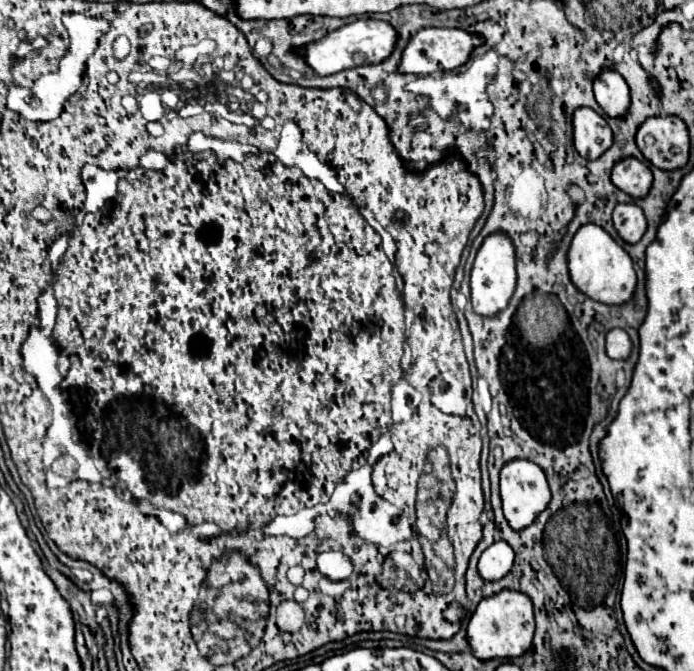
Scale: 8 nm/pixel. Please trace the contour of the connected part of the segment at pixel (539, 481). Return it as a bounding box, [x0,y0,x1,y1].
[501,459,551,529]

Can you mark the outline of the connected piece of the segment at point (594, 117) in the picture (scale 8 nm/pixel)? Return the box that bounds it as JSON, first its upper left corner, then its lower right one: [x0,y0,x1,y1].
[573,107,613,159]

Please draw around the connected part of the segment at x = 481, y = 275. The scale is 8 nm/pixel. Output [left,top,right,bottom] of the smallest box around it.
[471,231,517,315]

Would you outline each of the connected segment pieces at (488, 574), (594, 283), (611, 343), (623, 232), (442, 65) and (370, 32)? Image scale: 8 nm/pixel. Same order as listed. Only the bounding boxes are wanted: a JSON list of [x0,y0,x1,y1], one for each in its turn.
[[479,539,513,581],[567,223,637,305],[607,329,631,359],[613,203,647,243],[397,27,483,75],[293,19,395,75]]

